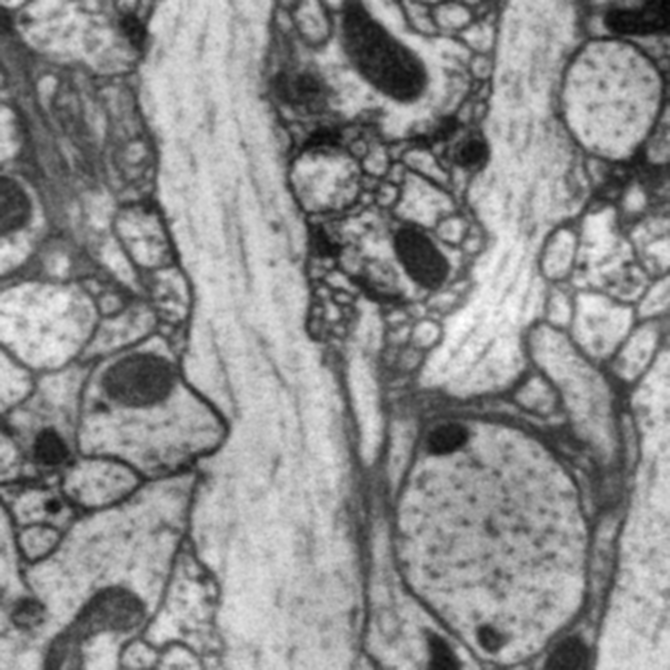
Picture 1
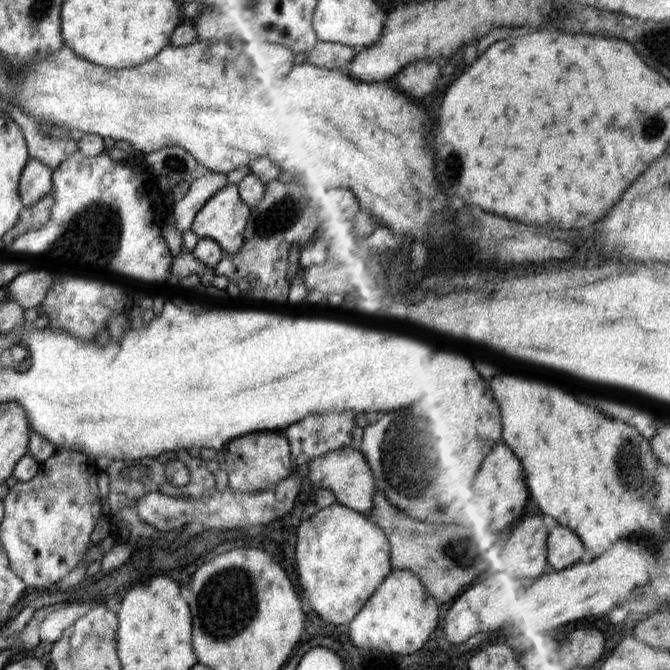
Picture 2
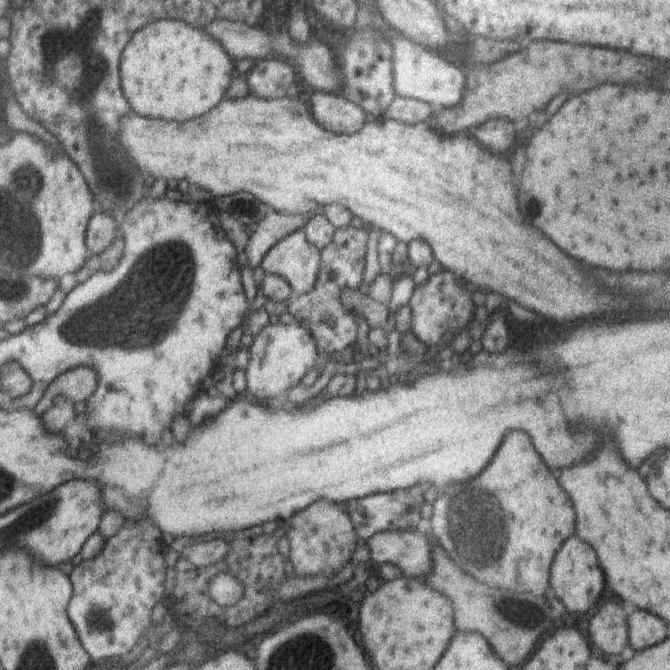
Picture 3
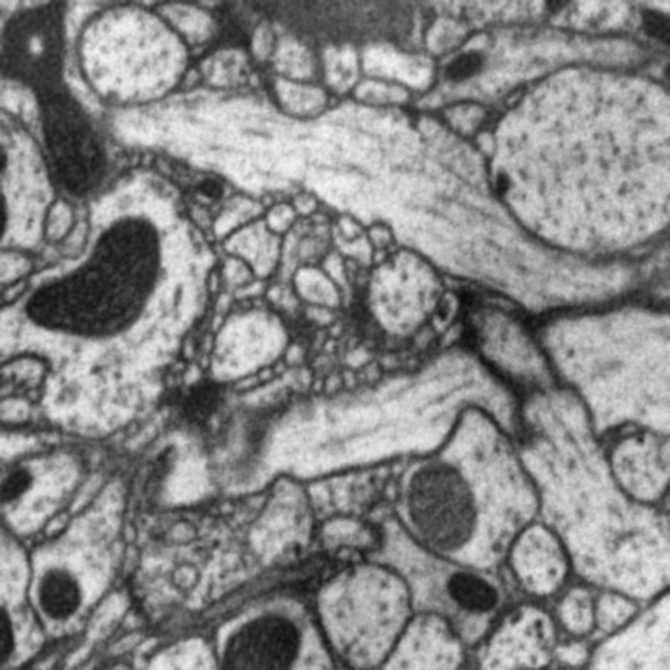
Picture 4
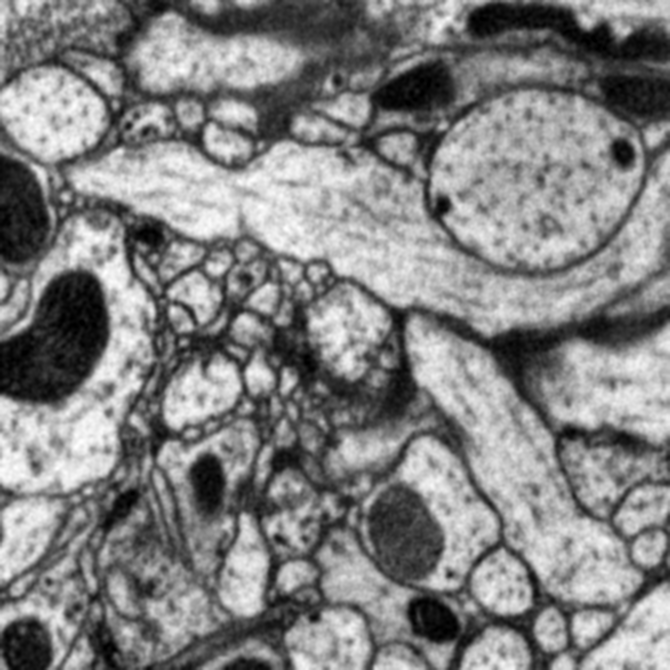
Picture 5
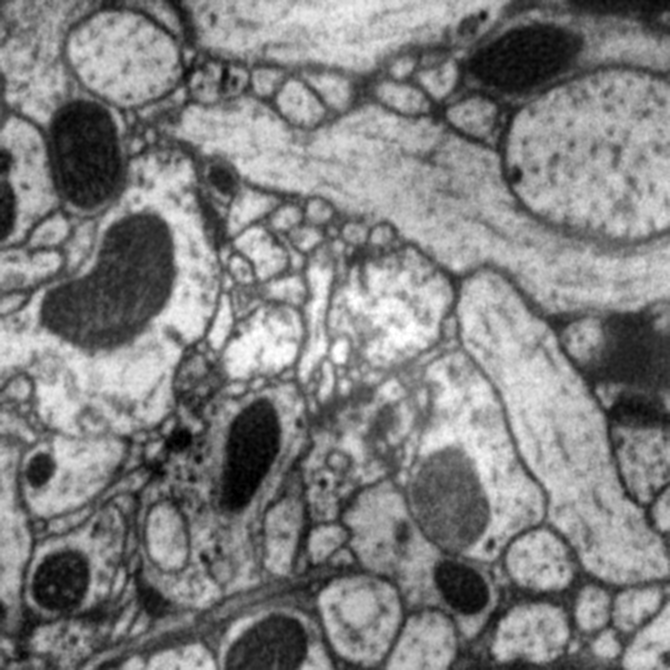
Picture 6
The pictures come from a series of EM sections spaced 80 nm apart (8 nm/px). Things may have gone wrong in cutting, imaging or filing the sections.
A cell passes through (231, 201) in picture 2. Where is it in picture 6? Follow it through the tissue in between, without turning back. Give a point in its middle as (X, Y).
(268, 259)

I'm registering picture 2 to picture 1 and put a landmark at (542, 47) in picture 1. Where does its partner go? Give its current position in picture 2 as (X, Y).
(69, 80)

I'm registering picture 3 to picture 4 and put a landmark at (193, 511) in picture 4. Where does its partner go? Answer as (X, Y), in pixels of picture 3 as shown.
(234, 529)

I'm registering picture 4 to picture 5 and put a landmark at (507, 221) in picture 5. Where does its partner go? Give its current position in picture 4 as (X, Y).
(573, 199)

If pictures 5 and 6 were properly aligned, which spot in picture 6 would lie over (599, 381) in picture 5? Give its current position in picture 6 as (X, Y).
(652, 366)

